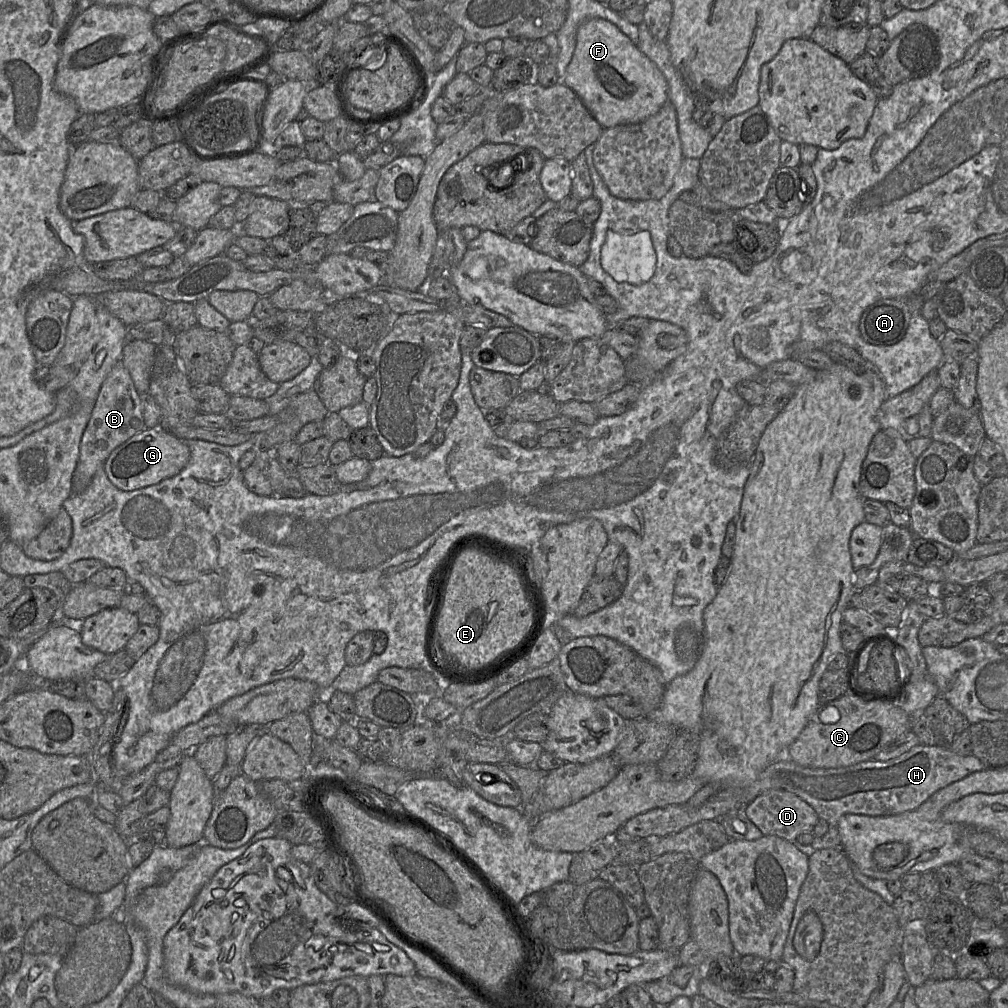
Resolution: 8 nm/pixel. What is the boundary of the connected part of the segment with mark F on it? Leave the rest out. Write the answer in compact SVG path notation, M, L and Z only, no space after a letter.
M600 18L589 19L579 27L576 47L562 83L575 92L603 129L640 123L656 114L668 101L668 84L656 64L617 26Z

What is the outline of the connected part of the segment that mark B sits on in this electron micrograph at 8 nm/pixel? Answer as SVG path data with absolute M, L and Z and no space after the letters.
M119 361L105 378L97 397L91 418L80 443L80 455L72 478L73 493L81 493L90 485L100 467L112 451L134 435L146 429L140 395L133 380Z

